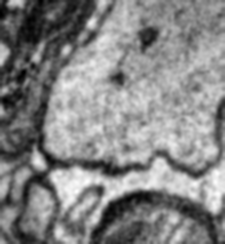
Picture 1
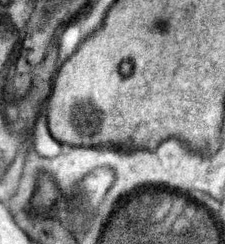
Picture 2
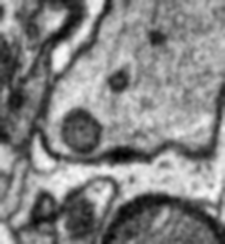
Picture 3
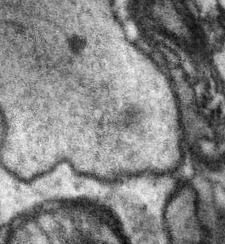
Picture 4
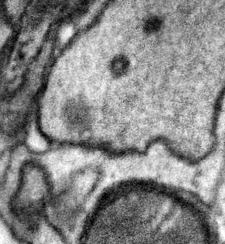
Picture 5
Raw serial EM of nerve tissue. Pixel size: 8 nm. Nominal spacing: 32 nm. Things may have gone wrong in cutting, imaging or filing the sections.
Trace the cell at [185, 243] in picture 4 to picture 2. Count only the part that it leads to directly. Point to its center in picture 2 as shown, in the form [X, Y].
[45, 197]

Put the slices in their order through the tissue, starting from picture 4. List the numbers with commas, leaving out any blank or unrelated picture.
4, 1, 5, 2, 3

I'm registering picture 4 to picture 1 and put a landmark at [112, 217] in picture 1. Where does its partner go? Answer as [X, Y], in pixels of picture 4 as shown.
[109, 224]

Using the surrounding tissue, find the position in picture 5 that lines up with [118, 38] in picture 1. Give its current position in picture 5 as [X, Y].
[121, 24]

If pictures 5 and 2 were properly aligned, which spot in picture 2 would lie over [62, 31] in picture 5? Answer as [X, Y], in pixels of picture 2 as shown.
[67, 35]

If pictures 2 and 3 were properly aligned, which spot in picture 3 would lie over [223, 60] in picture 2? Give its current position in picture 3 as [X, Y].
[215, 66]

